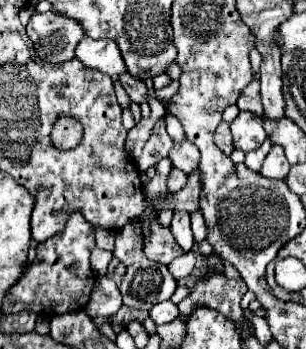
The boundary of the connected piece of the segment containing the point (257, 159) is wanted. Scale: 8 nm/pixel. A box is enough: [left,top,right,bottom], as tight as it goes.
[245,136,271,172]

